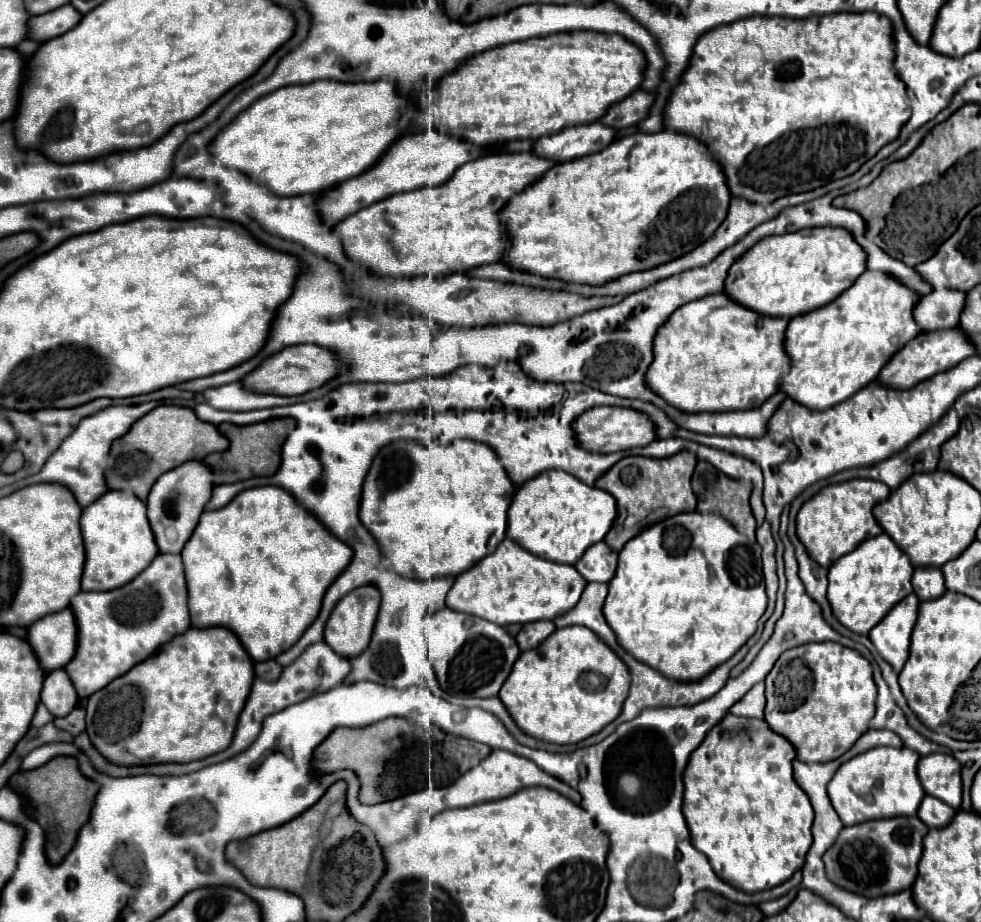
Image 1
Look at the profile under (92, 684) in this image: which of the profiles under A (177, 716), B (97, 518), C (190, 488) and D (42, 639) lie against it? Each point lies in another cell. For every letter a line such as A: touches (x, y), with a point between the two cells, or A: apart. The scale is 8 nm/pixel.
A: touches (139, 663)
B: touches (125, 583)
C: touches (169, 553)
D: touches (75, 647)

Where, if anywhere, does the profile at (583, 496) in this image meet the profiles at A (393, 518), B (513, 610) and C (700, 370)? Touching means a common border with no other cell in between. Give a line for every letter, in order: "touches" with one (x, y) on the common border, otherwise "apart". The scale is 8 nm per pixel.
A: touches (506, 512)
B: touches (537, 555)
C: apart

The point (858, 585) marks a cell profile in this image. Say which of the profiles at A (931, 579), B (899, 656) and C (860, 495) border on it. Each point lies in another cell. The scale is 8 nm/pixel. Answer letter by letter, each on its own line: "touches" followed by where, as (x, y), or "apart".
A: touches (910, 581)
B: touches (889, 611)
C: touches (856, 548)

